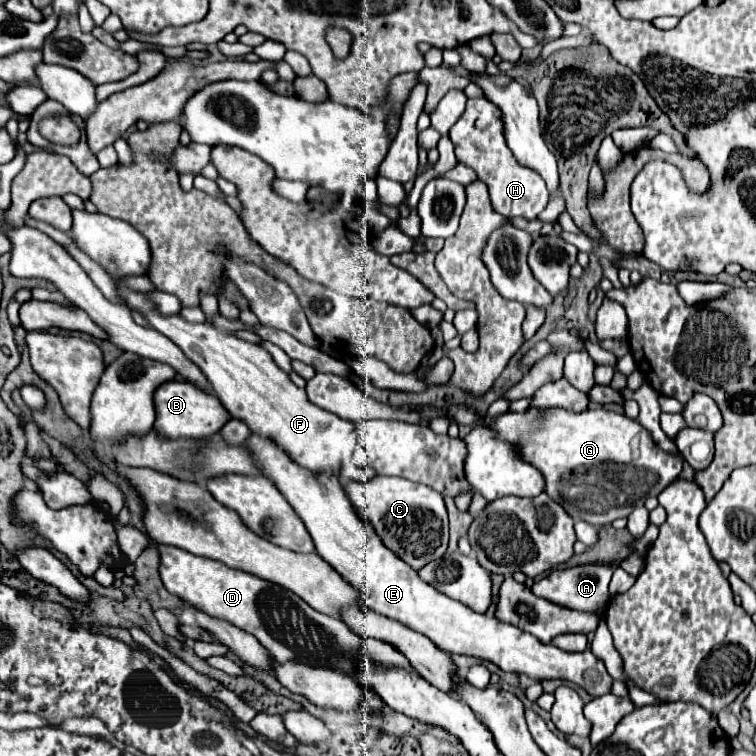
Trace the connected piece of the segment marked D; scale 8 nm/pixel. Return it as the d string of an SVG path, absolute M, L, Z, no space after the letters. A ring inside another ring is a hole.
M160 545L160 577L168 593L176 595L184 603L194 605L206 615L224 619L234 627L258 637L258 641L270 649L276 661L330 665L330 669L338 669L354 677L358 665L362 665L362 659L370 659L386 667L402 667L408 673L414 673L406 657L402 657L402 653L398 653L398 649L392 645L386 645L386 641L358 637L358 633L350 633L350 629L346 629L342 619L318 613L296 593L290 593L284 587L250 573L232 569L220 561L192 555L174 545Z

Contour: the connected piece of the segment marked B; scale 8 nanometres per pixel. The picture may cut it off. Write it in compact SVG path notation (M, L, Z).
M166 381L154 391L154 409L156 421L154 431L164 439L200 439L214 435L228 419L228 411L222 407L220 399L200 391L198 387L184 383L184 381Z

